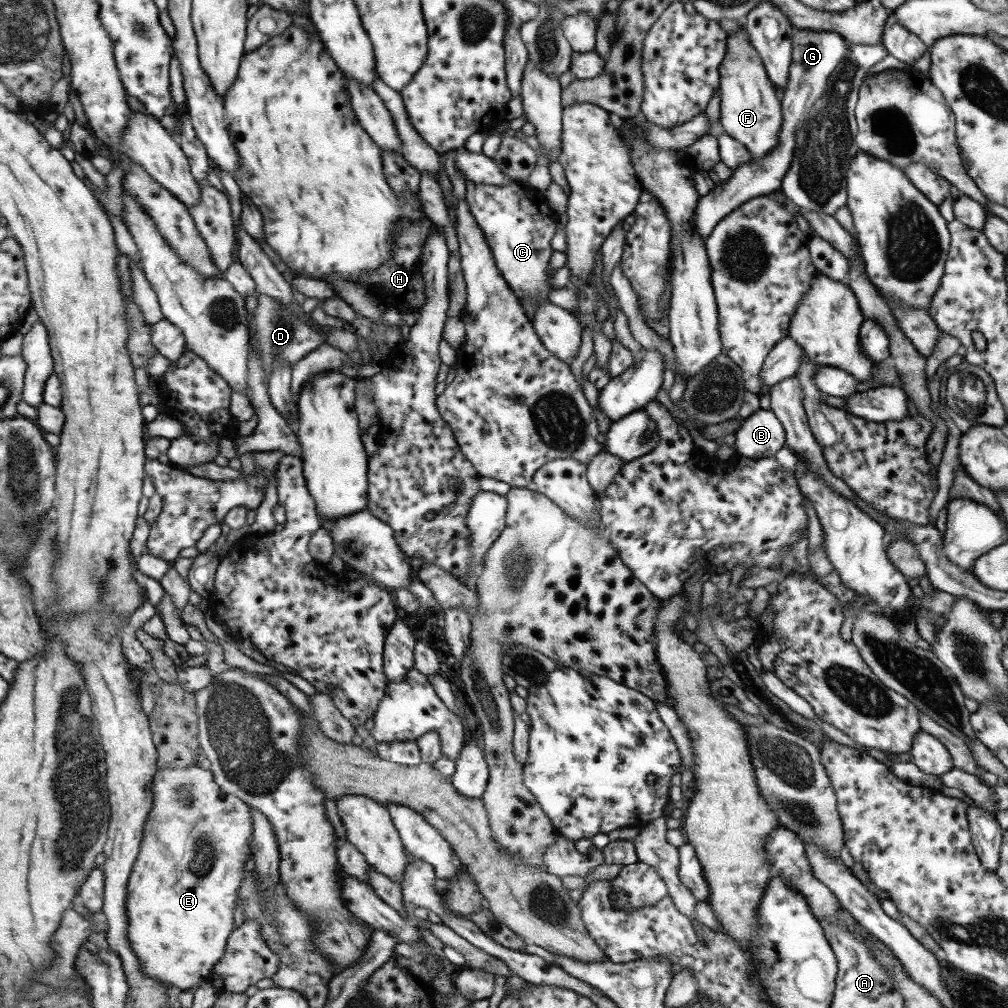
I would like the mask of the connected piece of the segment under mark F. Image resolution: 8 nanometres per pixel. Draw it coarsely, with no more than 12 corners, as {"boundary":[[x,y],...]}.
{"boundary":[[743,25],[727,34],[718,76],[720,127],[769,154],[780,99]]}

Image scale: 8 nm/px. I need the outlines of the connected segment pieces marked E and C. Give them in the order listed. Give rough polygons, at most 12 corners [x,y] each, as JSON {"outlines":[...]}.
{"outlines":[[[159,769],[130,876],[131,948],[210,982],[254,860],[252,806]],[[510,180],[465,182],[469,212],[530,322],[559,265],[558,214]]]}

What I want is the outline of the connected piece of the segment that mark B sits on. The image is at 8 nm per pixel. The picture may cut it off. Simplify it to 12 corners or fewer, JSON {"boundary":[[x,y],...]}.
{"boundary":[[759,408],[733,432],[736,457],[770,458],[783,427]]}

